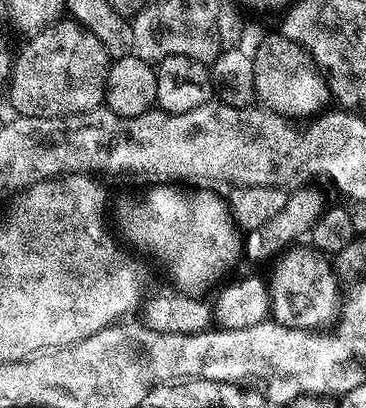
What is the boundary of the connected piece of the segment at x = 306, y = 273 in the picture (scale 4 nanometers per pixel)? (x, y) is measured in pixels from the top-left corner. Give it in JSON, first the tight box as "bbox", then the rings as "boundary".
{"bbox":[267,246,341,329],"boundary":[[[291,246],[274,261],[267,294],[271,299],[270,319],[290,328],[322,329],[336,319],[341,307],[341,286],[335,279],[332,261],[310,246]]]}

